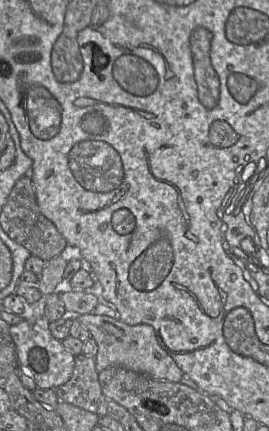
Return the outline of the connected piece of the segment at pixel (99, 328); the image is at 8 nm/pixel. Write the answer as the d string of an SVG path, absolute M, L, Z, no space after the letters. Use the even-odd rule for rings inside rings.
M83 314L74 320L84 325L96 342L98 351L95 358L98 373L110 367L123 367L153 379L178 383L187 379L174 359L161 347L152 326L147 324L128 325L112 317Z

